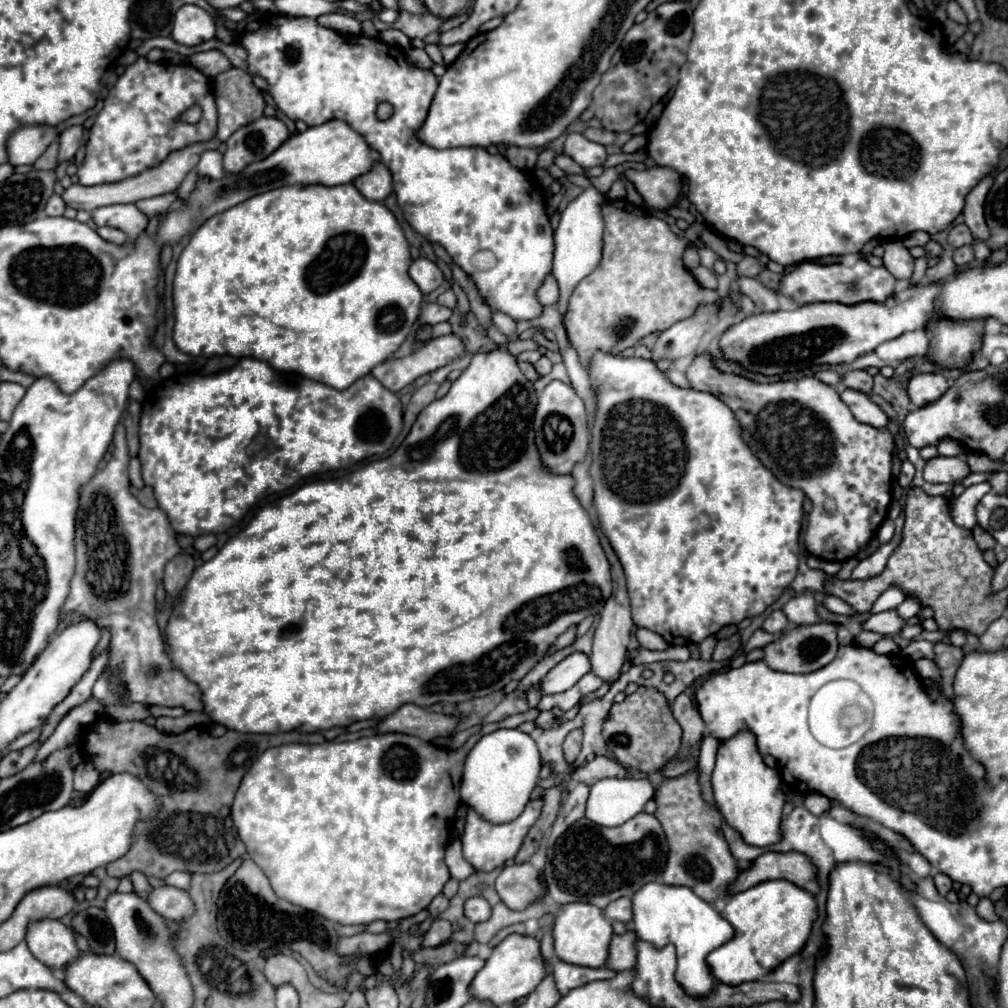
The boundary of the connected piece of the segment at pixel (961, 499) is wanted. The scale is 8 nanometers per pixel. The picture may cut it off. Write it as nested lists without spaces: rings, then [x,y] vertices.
[[[974,484],[966,488],[952,504],[952,518],[962,528],[974,528],[976,526],[976,504],[982,500],[984,494],[990,492],[990,484]]]

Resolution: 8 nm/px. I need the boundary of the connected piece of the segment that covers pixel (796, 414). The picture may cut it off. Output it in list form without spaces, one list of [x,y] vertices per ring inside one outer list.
[[[700,354],[690,362],[686,378],[694,390],[728,398],[750,450],[782,484],[800,488],[812,500],[804,538],[810,554],[844,562],[870,544],[892,502],[894,438],[888,428],[858,422],[838,392],[814,376],[760,384],[720,372],[708,354]]]

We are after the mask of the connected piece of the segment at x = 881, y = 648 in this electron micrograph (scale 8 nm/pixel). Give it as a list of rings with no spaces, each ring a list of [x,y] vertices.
[[[884,636],[880,642],[876,642],[876,644],[872,646],[872,650],[874,650],[876,654],[892,654],[892,652],[898,650],[898,646],[896,646],[896,642],[894,642],[890,636]]]

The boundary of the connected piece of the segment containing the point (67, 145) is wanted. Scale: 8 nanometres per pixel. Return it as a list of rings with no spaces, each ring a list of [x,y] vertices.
[[[70,126],[60,134],[60,152],[58,152],[58,164],[64,160],[72,160],[80,140],[82,140],[82,126]]]

